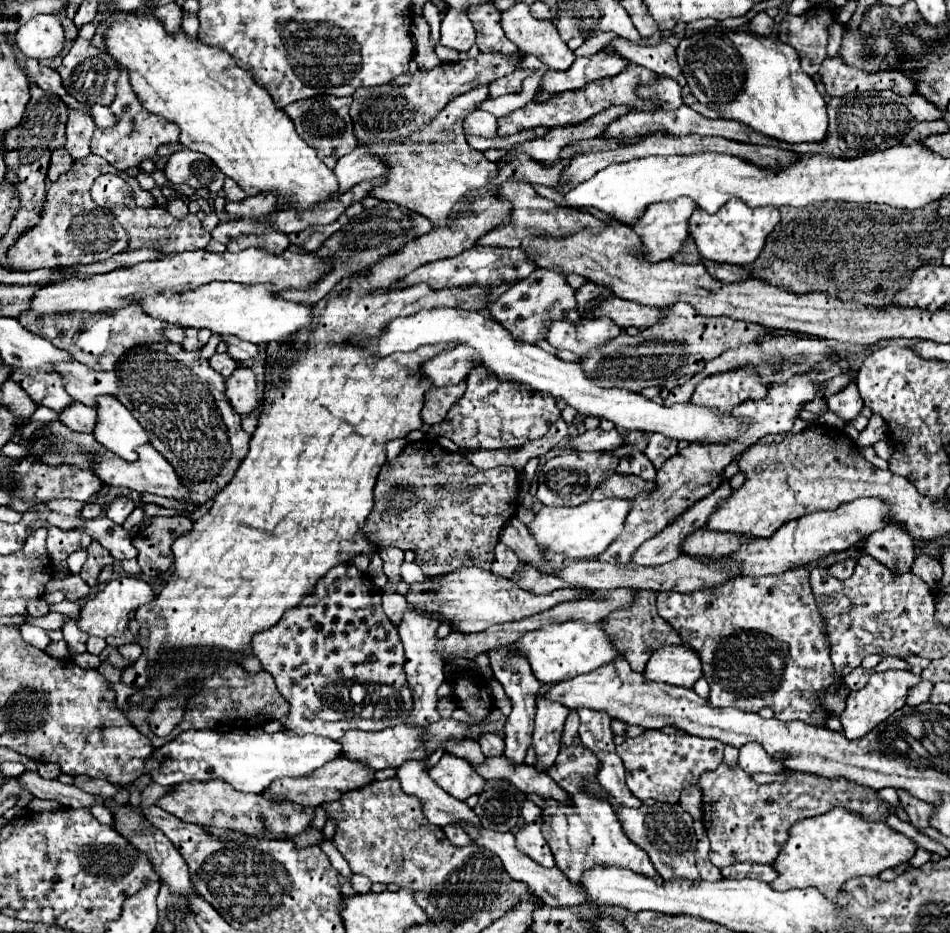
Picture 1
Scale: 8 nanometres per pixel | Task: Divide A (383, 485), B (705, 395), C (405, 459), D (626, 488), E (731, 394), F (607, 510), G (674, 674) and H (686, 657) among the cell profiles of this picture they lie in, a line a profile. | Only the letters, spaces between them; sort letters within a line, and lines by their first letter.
A C
B E
D
F
G H

